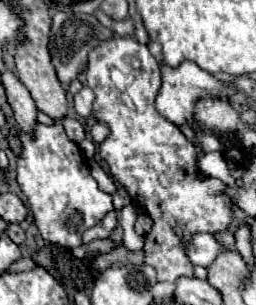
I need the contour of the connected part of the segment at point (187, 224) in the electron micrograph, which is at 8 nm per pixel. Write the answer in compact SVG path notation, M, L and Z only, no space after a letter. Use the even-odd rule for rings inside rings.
M116 36L112 40L102 42L98 48L94 48L90 52L86 80L96 96L92 114L98 122L108 124L108 128L110 128L110 134L98 146L98 152L108 162L112 178L128 190L132 202L136 206L142 206L138 210L142 214L150 216L154 222L152 230L144 236L144 240L146 240L144 242L144 264L148 264L156 270L156 276L160 282L176 282L176 278L180 278L180 276L194 276L194 266L186 256L184 244L190 240L190 236L194 236L198 232L210 232L210 234L226 232L228 224L234 218L232 198L226 194L226 184L222 180L206 176L206 174L202 174L202 170L198 170L198 160L204 156L204 150L200 146L188 142L186 136L180 132L180 128L170 124L154 108L154 100L156 100L158 88L162 84L158 60L138 40ZM178 228L182 230L182 234L176 232Z

